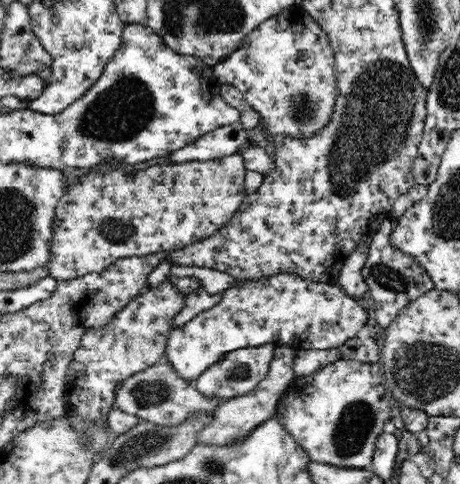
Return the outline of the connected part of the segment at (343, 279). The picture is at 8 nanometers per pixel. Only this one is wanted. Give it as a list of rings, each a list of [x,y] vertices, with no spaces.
[[[369,240],[359,241],[357,247],[349,253],[349,257],[343,263],[342,271],[337,275],[332,283],[343,288],[347,296],[355,297],[359,299],[363,296],[365,291],[368,291],[367,284],[361,276],[362,268],[367,259],[367,251],[369,247]]]

